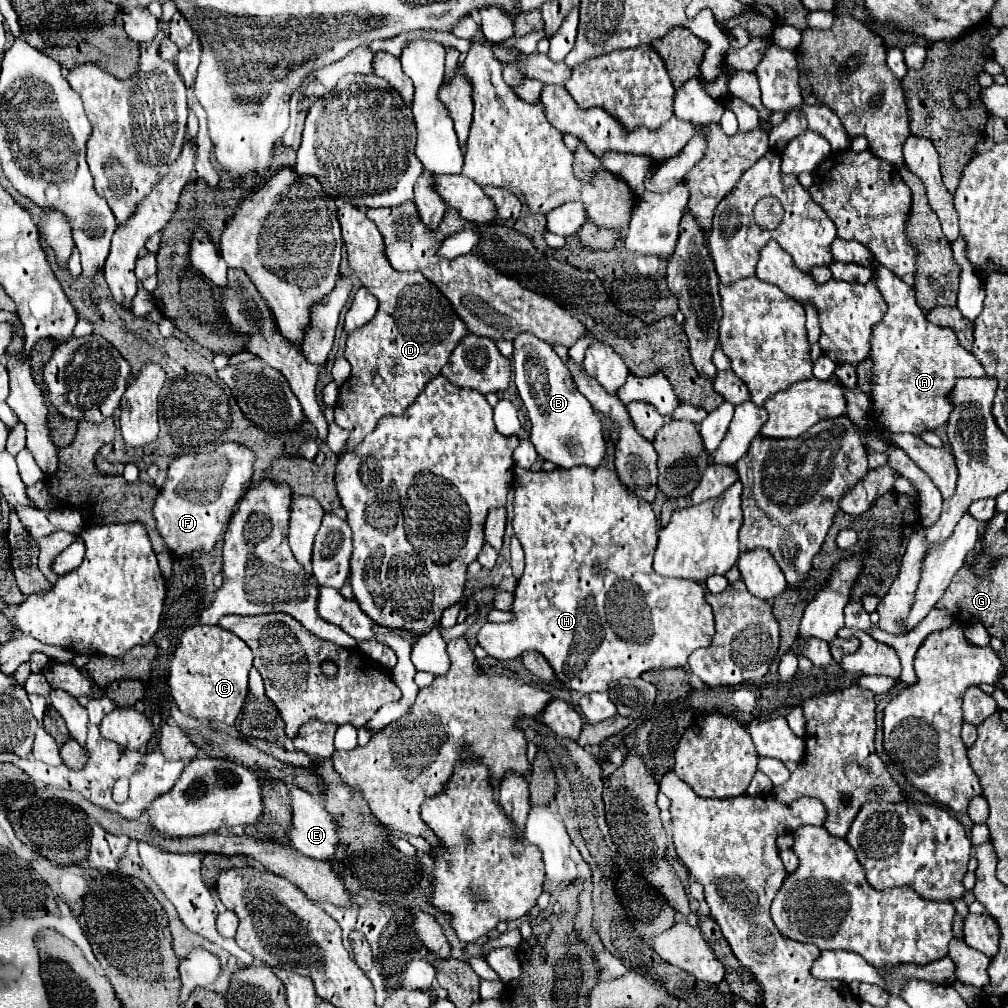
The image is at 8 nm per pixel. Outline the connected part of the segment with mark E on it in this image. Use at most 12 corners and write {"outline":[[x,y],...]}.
{"outline":[[291,790],[295,848],[329,862],[339,824],[305,790]]}

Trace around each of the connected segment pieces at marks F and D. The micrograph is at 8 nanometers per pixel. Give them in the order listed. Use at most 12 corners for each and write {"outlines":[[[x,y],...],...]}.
{"outlines":[[[227,442],[179,456],[155,500],[175,554],[211,550],[253,474]],[[345,204],[349,268],[379,302],[347,338],[335,422],[355,450],[439,376],[467,326],[389,264]]]}

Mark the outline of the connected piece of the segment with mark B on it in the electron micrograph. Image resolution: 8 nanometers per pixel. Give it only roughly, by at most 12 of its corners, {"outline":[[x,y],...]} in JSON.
{"outline":[[519,334],[515,386],[535,450],[599,468],[601,420],[551,346]]}

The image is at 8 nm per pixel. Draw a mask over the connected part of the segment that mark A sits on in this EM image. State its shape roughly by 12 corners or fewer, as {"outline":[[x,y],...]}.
{"outline":[[879,264],[889,310],[871,338],[882,428],[949,420],[959,376],[985,376],[951,328]]}

